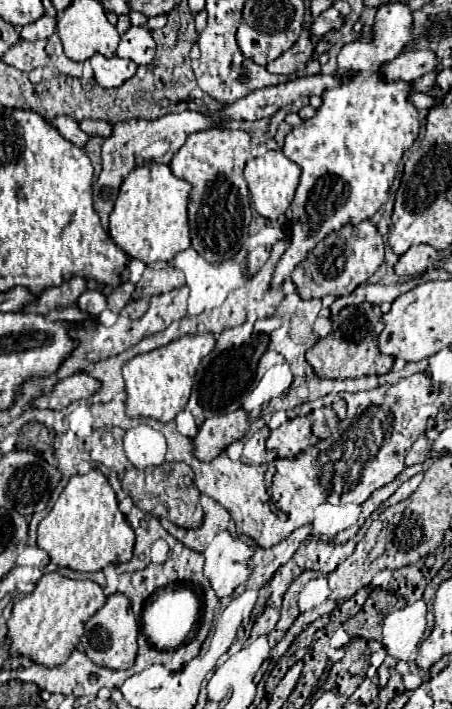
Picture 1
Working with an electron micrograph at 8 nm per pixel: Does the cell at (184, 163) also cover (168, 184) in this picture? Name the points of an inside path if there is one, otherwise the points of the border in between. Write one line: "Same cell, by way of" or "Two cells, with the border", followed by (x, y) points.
Two cells, with the border (170, 165), (173, 174), (177, 178), (186, 180), (192, 186), (188, 203), (191, 247)

